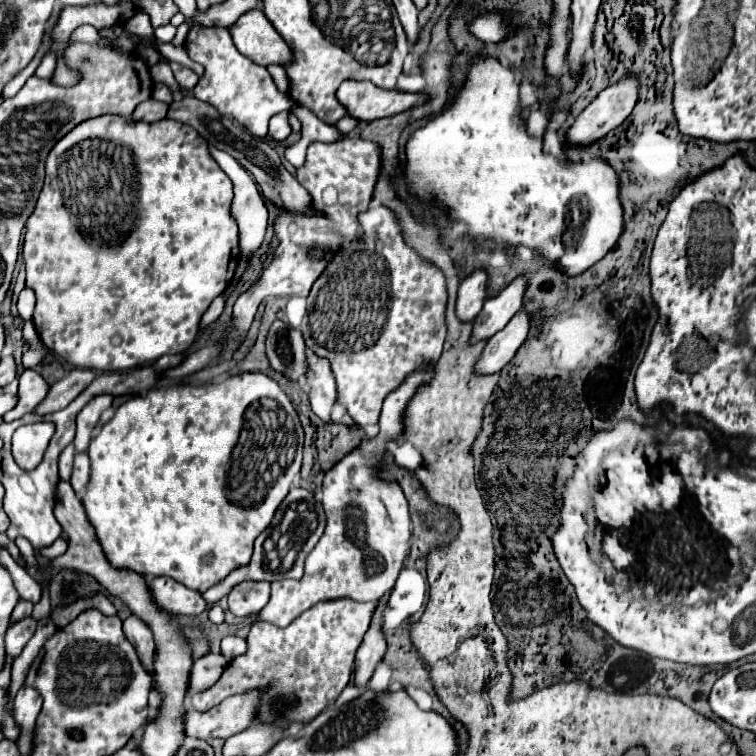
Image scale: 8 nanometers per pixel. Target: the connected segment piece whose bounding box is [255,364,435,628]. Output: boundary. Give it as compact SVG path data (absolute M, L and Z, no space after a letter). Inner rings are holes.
M425 364L425 368L411 372L403 380L399 388L395 388L383 402L381 418L379 418L379 434L375 438L363 440L355 450L351 450L343 460L339 460L323 480L323 506L327 512L327 528L317 546L311 550L311 556L305 560L305 574L301 580L275 580L271 582L271 598L267 606L255 614L257 620L269 622L275 626L289 626L295 618L299 618L305 610L315 606L323 600L333 600L341 596L349 596L357 602L371 602L379 600L385 592L389 592L395 586L395 580L405 564L407 552L409 552L409 536L411 536L411 518L409 518L409 504L407 498L395 480L387 480L385 474L385 456L387 456L387 444L395 442L403 436L403 412L407 410L407 404L411 404L411 396L419 392L423 384L429 384L435 378L435 364Z

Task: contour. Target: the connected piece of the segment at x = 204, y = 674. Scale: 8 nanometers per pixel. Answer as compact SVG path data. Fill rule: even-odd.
M207 654L203 658L197 658L191 670L191 680L189 680L189 694L199 692L215 684L227 666L227 660L221 654Z

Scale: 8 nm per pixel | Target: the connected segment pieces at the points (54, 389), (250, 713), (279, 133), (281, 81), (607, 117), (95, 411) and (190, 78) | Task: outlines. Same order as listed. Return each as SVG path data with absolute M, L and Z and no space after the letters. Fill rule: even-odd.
M73 368L63 380L59 380L59 382L55 382L51 386L51 392L37 406L35 412L39 412L39 414L51 414L51 412L57 412L61 408L67 408L67 404L71 400L75 400L75 396L79 396L79 392L83 392L83 388L87 388L95 378L97 378L95 372Z
M253 688L253 692L229 696L219 706L207 712L189 710L185 716L185 734L201 740L211 738L227 740L237 732L243 732L257 720L261 696L263 690Z
M279 112L269 120L269 136L273 140L285 140L291 134L289 112Z
M269 66L267 70L269 70L269 74L273 76L277 88L279 88L281 92L287 92L287 94L289 94L289 90L291 90L291 80L289 80L285 68L281 68L281 66Z
M633 76L605 88L577 118L575 122L565 130L565 142L567 146L589 146L597 140L601 140L607 132L617 128L633 110L637 102L637 80Z
M99 394L95 396L87 408L83 408L77 416L77 436L75 436L75 450L77 452L87 452L89 450L89 444L91 444L91 434L93 434L93 428L97 426L99 418L101 418L101 412L107 410L113 402L113 396L109 394Z
M171 62L171 70L173 70L175 80L179 82L179 86L181 86L183 90L193 90L195 84L199 82L199 76L197 76L193 70L189 70L189 68L185 68L185 66L177 64L177 62Z

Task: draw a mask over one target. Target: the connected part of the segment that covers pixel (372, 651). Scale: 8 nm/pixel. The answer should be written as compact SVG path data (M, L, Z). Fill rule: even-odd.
M379 600L379 606L373 612L373 622L363 638L363 644L357 650L357 656L355 656L355 682L357 682L357 686L365 686L365 682L371 678L377 662L385 654L385 646L387 646L385 634L383 634L383 628L379 626L385 608L387 608L387 604L383 600Z

